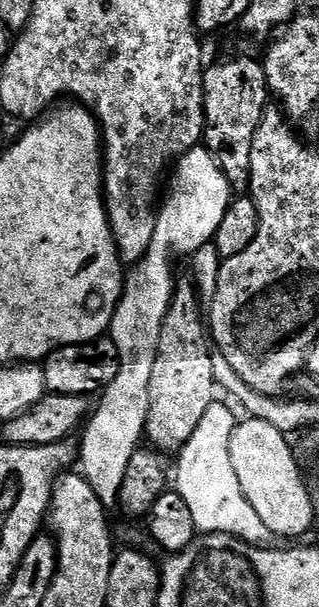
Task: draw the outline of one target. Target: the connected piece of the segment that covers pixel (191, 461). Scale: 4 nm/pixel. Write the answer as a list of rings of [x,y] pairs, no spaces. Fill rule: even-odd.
[[[214,400],[211,407],[199,419],[199,427],[195,427],[195,435],[187,439],[176,458],[175,491],[183,495],[191,516],[195,519],[198,534],[222,533],[238,537],[249,545],[268,546],[274,540],[273,533],[263,524],[263,519],[255,515],[255,507],[247,503],[243,495],[243,487],[239,487],[239,479],[235,475],[235,467],[231,467],[231,435],[237,426],[238,418],[221,402]]]

